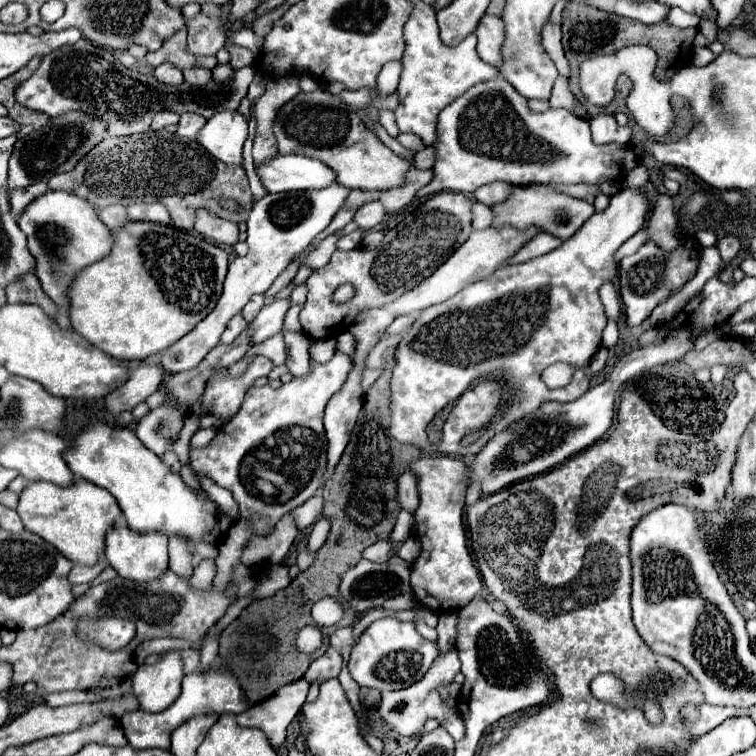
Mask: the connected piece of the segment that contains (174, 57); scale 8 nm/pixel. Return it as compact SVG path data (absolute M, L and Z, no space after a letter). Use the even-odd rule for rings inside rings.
M181 29L171 39L167 39L159 51L147 53L143 59L139 59L133 69L139 69L143 65L149 65L151 69L155 69L161 63L173 63L177 69L196 66L205 67L212 71L218 61L215 56L197 58L189 55L189 51L187 51L187 31Z

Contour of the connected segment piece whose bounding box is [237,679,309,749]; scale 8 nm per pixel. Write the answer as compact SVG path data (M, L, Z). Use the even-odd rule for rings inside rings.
M305 679L293 681L281 687L275 695L259 701L245 713L237 715L237 723L243 727L257 727L267 733L273 749L279 749L285 741L285 729L305 703L309 683Z

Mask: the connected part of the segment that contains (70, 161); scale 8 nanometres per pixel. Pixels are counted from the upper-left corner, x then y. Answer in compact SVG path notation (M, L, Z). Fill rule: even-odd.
M63 113L61 117L51 117L45 127L21 137L15 143L13 155L9 159L9 193L17 187L25 187L37 181L49 181L55 173L65 173L75 169L75 165L85 157L97 143L109 137L105 123L89 113Z

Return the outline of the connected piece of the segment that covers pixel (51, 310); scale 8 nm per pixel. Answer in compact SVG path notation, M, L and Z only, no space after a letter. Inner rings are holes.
M27 273L25 277L21 277L19 281L11 283L7 289L7 301L9 303L35 303L39 305L49 317L57 315L59 313L59 305L55 305L47 295L45 291L41 289L41 283L39 279L35 277L35 273Z

